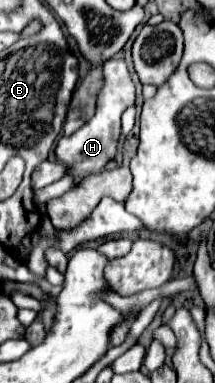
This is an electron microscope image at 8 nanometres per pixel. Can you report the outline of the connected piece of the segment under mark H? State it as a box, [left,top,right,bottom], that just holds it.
[55,59,135,185]

